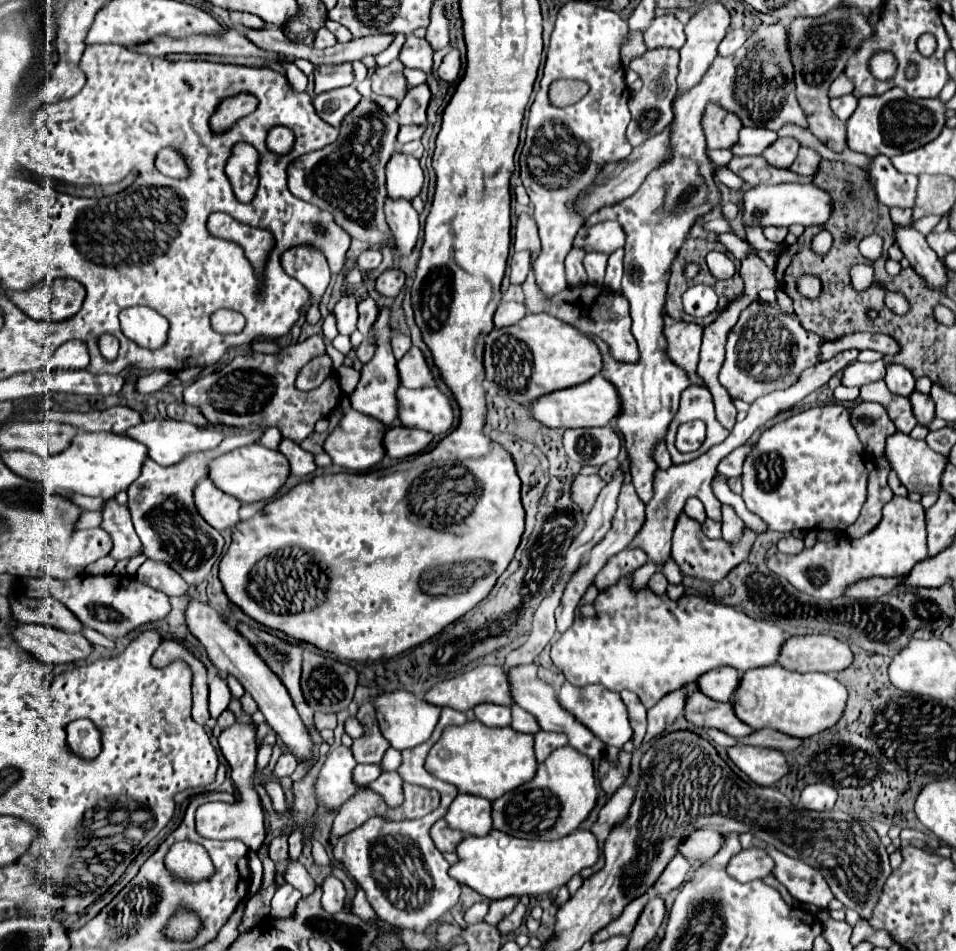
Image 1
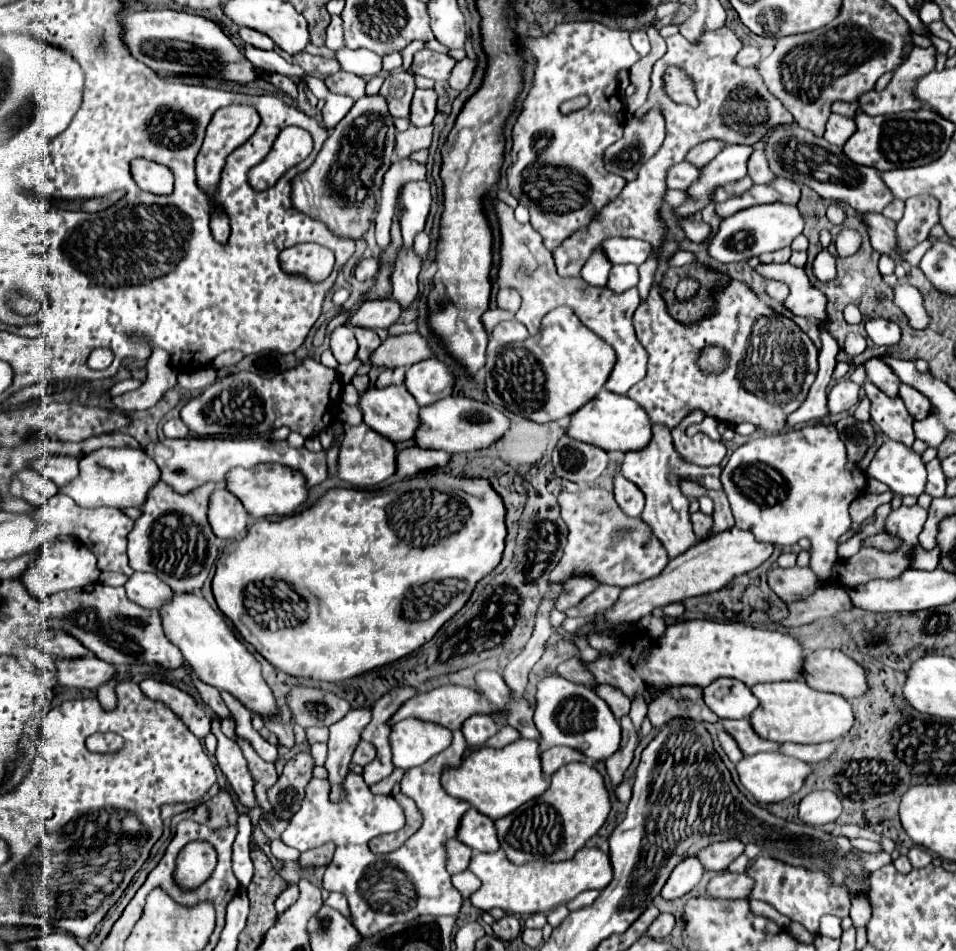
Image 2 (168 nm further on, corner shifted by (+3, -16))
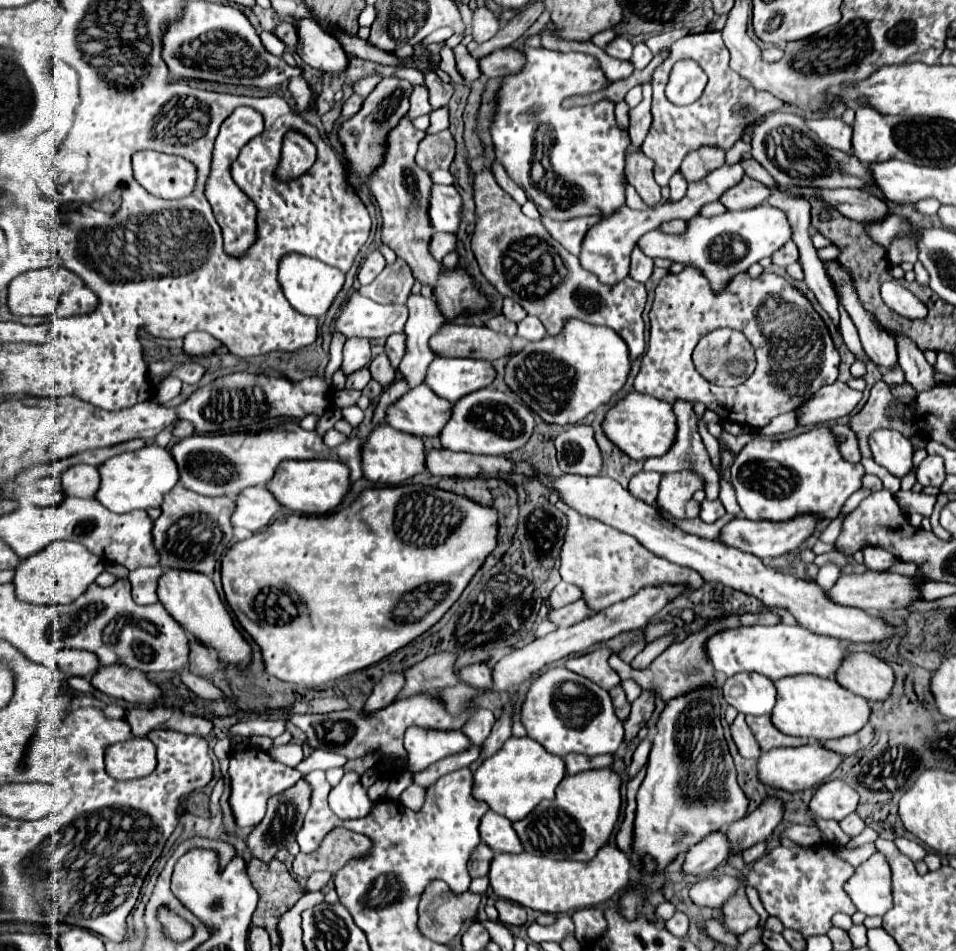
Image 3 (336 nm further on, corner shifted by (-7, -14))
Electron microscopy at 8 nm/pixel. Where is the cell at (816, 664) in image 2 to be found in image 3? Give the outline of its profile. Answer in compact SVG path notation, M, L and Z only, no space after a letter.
M850 652L834 678L842 688L866 700L884 700L894 684L892 668L868 652Z

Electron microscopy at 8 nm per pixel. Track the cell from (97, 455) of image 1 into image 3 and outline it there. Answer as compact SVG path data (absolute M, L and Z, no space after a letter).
M148 444L136 452L126 452L114 456L98 466L100 472L100 488L96 492L96 500L106 506L110 512L132 512L132 510L148 510L158 508L168 490L178 482L178 468L174 458L166 448L156 444Z

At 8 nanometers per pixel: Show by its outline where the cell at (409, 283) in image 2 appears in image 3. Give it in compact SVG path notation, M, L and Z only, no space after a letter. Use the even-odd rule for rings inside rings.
M410 294L406 302L410 316L406 322L406 356L400 362L398 370L408 380L408 386L418 386L424 380L428 364L434 360L430 354L428 338L436 334L436 330L444 324L444 316L440 314L434 298L424 298L422 294ZM412 364L416 364L412 372Z

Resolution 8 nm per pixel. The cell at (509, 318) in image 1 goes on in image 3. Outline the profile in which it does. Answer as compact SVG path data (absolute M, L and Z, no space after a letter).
M526 316L524 320L518 322L518 334L516 336L524 338L524 340L540 340L546 336L546 330L536 316Z

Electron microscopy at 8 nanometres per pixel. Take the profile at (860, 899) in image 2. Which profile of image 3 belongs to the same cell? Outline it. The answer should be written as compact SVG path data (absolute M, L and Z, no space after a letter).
M874 854L860 868L856 868L856 874L846 882L844 888L850 894L852 902L856 904L858 912L862 912L866 916L884 916L892 908L892 874L890 874L890 866L882 854Z

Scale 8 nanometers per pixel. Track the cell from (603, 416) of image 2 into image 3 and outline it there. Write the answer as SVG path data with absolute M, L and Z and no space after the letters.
M630 392L606 412L602 420L602 430L606 438L632 460L648 460L652 456L666 454L668 446L672 446L672 438L676 434L676 416L668 402L652 398L648 394Z

